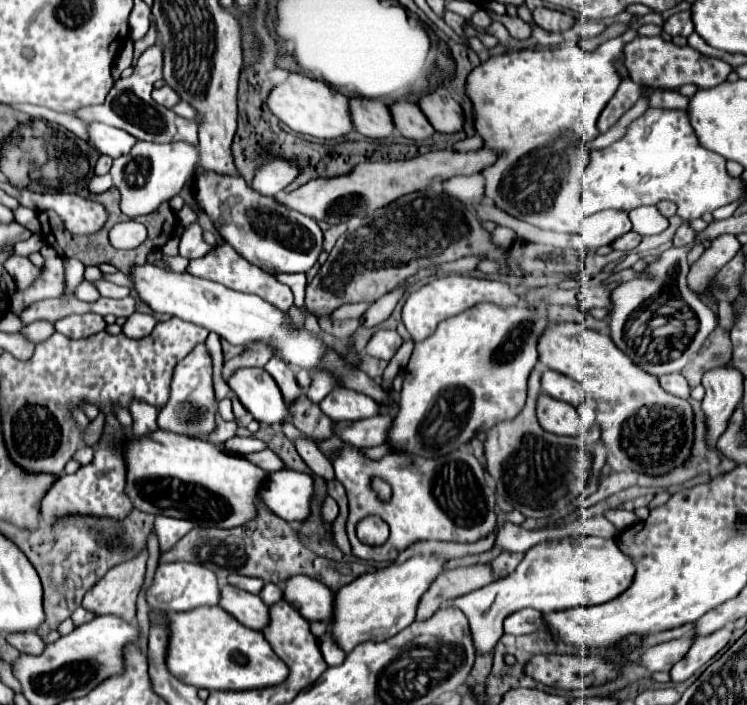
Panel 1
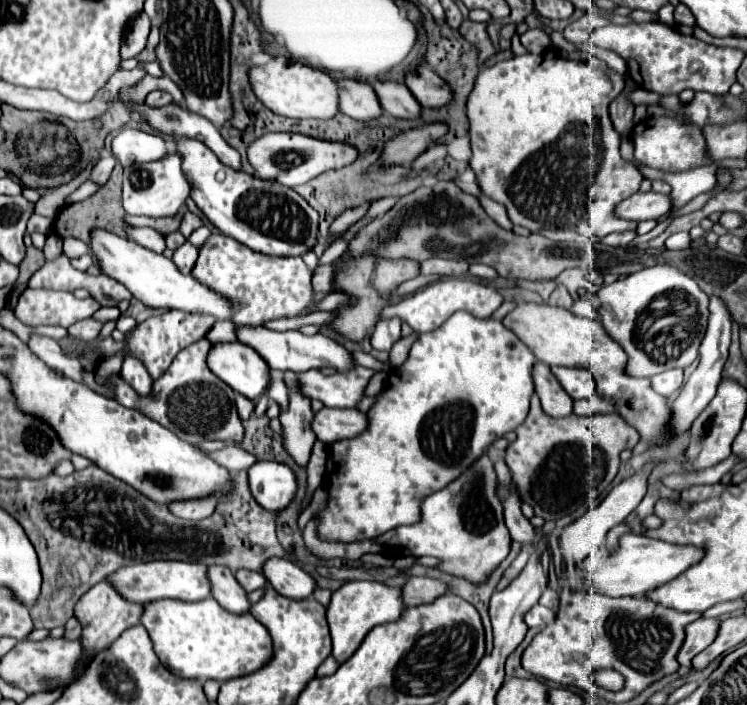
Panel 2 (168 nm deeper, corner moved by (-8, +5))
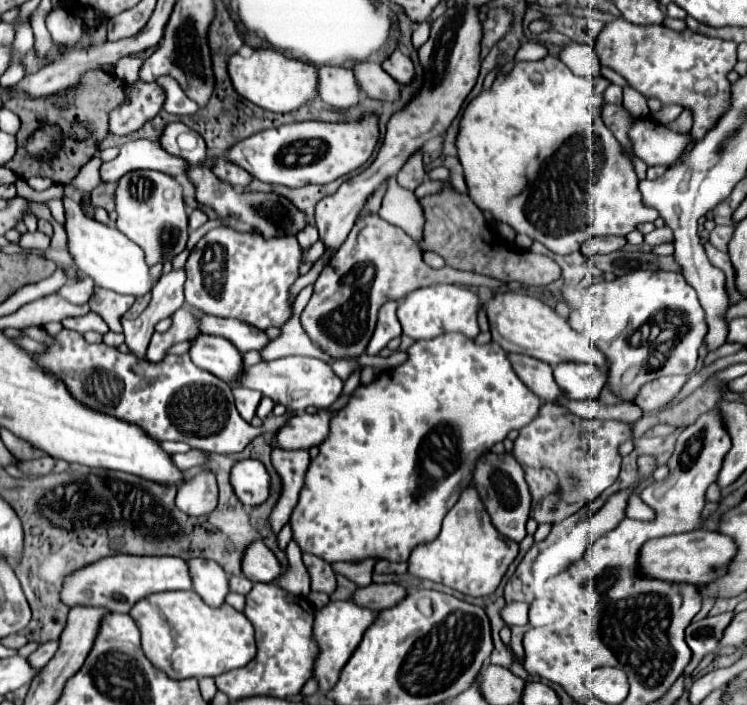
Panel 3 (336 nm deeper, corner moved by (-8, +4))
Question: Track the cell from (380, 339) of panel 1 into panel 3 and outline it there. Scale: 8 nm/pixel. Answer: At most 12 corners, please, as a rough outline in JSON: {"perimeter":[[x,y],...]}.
{"perimeter":[[397,301],[379,309],[375,333],[367,345],[377,355],[393,337],[401,335],[395,315]]}

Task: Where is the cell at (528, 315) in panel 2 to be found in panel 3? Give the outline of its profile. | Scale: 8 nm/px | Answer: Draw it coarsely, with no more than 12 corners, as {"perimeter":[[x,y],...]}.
{"perimeter":[[495,293],[491,337],[551,367],[607,359],[537,297]]}

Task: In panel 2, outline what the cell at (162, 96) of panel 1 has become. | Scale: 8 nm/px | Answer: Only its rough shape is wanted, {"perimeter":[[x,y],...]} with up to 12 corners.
{"perimeter":[[169,92],[147,94],[147,106],[161,108],[173,102]]}

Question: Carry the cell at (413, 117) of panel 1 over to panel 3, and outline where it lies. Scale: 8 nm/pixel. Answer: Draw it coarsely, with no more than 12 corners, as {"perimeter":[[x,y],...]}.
{"perimeter":[[357,63],[359,87],[379,101],[395,103],[401,87],[377,63]]}

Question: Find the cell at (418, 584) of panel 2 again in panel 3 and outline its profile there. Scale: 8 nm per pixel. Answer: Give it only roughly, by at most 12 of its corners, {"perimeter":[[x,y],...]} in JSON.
{"perimeter":[[371,583],[353,599],[377,611],[401,603],[409,591],[397,583]]}

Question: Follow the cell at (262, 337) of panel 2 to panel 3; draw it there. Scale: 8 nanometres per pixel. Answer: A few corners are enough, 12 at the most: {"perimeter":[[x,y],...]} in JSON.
{"perimeter":[[201,315],[201,333],[225,337],[241,353],[263,351],[263,331],[237,319]]}

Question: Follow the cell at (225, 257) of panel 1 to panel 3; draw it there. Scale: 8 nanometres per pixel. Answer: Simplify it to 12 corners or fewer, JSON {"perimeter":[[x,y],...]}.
{"perimeter":[[211,229],[185,303],[261,331],[293,315],[295,237]]}

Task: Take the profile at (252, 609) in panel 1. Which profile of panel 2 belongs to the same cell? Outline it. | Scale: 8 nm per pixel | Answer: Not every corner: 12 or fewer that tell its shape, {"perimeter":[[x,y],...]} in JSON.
{"perimeter":[[209,566],[211,596],[221,608],[249,612],[247,592],[227,566]]}

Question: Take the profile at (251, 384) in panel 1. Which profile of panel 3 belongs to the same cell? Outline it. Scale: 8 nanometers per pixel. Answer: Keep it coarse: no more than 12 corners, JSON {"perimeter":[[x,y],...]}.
{"perimeter":[[199,335],[189,355],[225,383],[245,373],[243,355],[223,337]]}

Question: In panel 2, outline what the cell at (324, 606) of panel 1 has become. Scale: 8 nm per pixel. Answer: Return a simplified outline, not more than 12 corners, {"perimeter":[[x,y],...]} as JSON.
{"perimeter":[[269,558],[263,576],[283,596],[305,600],[315,580],[295,562]]}

